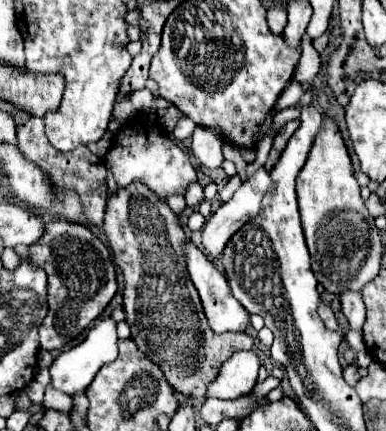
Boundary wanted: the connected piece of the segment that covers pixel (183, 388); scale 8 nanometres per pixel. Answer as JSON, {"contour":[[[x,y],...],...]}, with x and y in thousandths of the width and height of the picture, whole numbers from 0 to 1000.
{"contour":[[[337,425],[280,457],[269,541],[321,638],[316,712],[352,805],[420,856],[446,903],[482,921],[528,921],[575,838],[611,814],[653,810],[653,782],[637,773],[565,777],[544,763],[482,629],[472,564],[487,550],[461,499],[373,425]]]}

